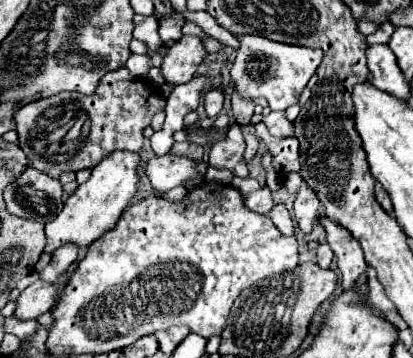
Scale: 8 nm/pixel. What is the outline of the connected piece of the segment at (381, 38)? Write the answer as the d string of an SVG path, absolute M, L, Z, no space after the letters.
M387 21L373 33L373 35L369 35L367 37L367 43L369 45L373 45L373 43L387 43L389 41L389 37L393 35L393 31L395 31L395 27L393 25L389 25Z

